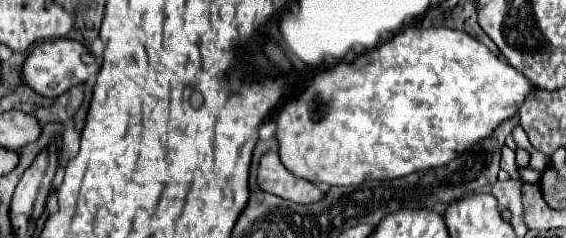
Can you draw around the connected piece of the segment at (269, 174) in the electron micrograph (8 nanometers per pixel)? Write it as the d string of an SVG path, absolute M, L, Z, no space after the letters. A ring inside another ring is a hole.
M270 150L260 158L258 164L258 186L266 192L274 192L276 196L282 196L286 200L294 200L300 204L308 204L312 200L322 198L320 186L302 180L288 172L284 164L280 162L278 152Z

